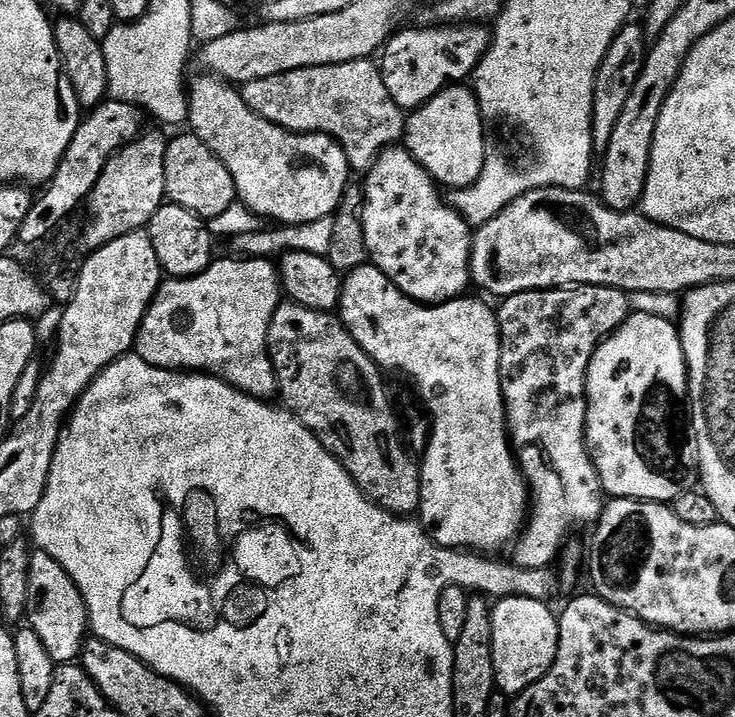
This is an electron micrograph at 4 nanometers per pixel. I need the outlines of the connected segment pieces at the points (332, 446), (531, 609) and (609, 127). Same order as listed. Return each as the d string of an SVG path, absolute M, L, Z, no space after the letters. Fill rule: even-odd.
M282 302L270 322L268 357L272 359L276 375L279 403L316 435L324 449L352 475L352 481L368 499L395 516L411 517L420 507L420 464L417 457L415 460L408 453L409 445L406 440L404 445L400 437L400 424L384 385L385 373L365 354L362 346L354 342L343 323L333 313Z
M505 595L504 600L492 604L492 633L494 634L494 674L496 687L501 693L505 692L508 698L515 698L526 691L534 682L548 673L558 650L560 637L560 622L557 613L548 609L549 605L543 600L518 598Z
M629 22L622 26L622 30L618 30L614 42L610 42L610 50L606 50L606 58L602 58L602 66L596 75L592 103L592 147L600 154L610 146L610 134L614 134L618 118L622 118L622 110L630 98L630 90L634 90L634 82L638 82L638 74L642 74L644 59L648 56L650 36L645 25L640 24Z

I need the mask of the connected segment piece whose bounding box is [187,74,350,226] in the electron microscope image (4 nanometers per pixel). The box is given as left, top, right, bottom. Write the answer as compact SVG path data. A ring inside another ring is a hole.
M211 74L201 77L193 88L191 85L187 93L187 123L192 126L194 135L206 142L210 150L214 150L226 170L230 170L230 178L234 178L239 202L265 222L275 222L280 226L318 222L318 218L332 216L340 205L344 189L350 183L348 159L342 145L317 132L288 132L285 128L279 128L277 124L254 114L254 110L246 106L241 89L237 85L229 84L227 80Z

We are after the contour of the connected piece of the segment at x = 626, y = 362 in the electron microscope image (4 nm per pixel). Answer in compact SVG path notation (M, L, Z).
M632 312L618 326L616 331L609 334L605 340L596 347L594 354L590 358L590 366L586 374L586 390L588 395L588 409L586 410L586 422L584 423L584 443L588 445L588 453L598 470L600 484L609 497L617 500L651 500L654 504L671 505L672 501L678 499L682 494L693 491L698 484L698 476L684 465L684 460L680 457L680 436L679 432L686 428L686 416L680 411L685 411L688 400L688 367L686 358L682 350L682 342L677 325L666 318L654 318L654 314L642 314Z

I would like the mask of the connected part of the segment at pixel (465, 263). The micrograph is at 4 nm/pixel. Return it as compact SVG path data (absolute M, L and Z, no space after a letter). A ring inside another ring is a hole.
M403 146L385 148L363 177L362 187L364 189L364 208L360 212L360 217L362 218L362 226L366 234L368 254L375 268L382 270L382 274L386 274L386 278L390 278L390 282L394 282L394 286L398 286L398 290L402 290L409 298L418 300L422 304L435 306L444 303L445 300L463 297L467 293L464 291L470 288L470 257L472 254L473 229L469 228L466 221L450 207L436 181L430 178L430 174L426 174L426 170L422 170L422 166L418 166L418 162L411 156L408 149Z

